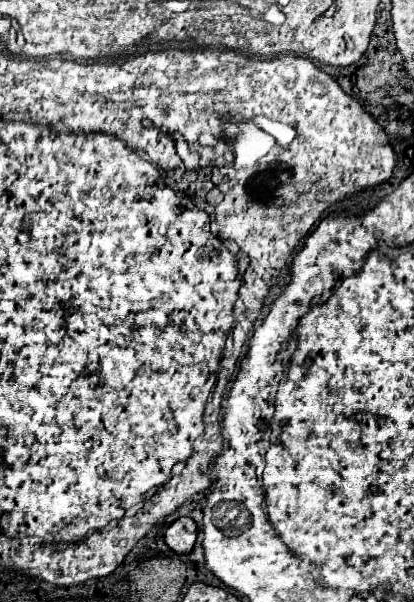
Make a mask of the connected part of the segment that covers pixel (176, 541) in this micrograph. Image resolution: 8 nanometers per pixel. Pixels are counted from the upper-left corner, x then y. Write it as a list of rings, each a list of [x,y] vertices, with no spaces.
[[[178,518],[168,526],[164,540],[174,552],[188,554],[194,548],[196,534],[198,534],[198,528],[192,518]]]

